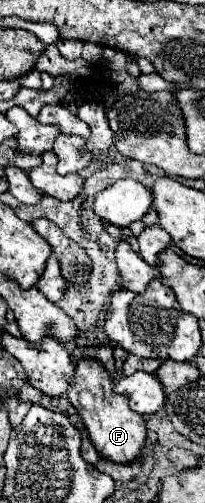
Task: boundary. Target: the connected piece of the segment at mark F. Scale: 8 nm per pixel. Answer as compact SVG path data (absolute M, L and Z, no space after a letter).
M82 357L76 361L74 377L70 389L66 391L70 403L80 413L90 441L100 451L102 457L112 459L116 463L130 463L142 455L144 441L146 441L146 421L142 415L134 413L128 407L126 397L114 393L114 381L104 365L92 357Z

